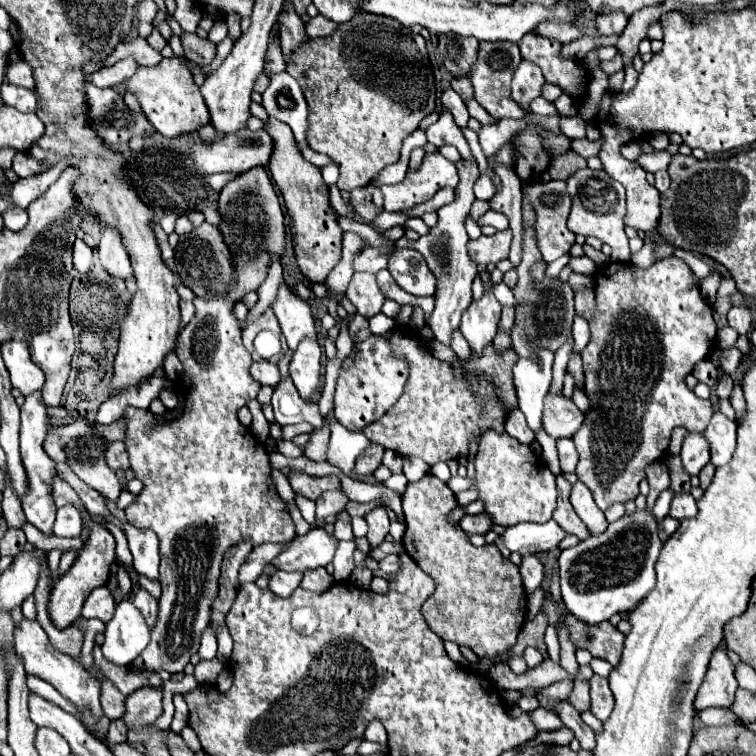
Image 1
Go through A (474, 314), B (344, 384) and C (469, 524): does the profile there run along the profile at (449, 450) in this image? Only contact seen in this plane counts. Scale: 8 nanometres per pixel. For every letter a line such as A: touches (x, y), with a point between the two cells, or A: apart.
A: touches (482, 351)
B: touches (404, 385)
C: apart

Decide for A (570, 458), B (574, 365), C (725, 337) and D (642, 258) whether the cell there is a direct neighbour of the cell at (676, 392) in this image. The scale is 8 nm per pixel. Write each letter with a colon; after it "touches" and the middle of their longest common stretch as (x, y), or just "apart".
A: touches (577, 453)
B: touches (582, 368)
C: touches (715, 338)
D: touches (640, 267)

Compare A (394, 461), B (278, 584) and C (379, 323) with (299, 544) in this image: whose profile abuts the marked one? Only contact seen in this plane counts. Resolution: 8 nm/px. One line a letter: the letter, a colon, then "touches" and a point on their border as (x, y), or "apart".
A: apart
B: touches (290, 571)
C: apart

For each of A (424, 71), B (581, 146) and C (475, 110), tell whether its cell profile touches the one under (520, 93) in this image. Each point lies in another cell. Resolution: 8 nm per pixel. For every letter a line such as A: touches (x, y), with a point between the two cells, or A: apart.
A: apart
B: apart
C: apart

